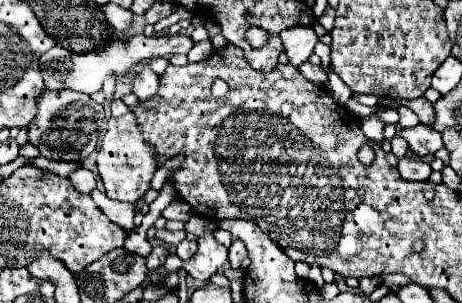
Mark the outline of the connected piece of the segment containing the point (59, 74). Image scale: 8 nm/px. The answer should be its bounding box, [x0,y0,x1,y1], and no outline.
[39,34,195,94]

